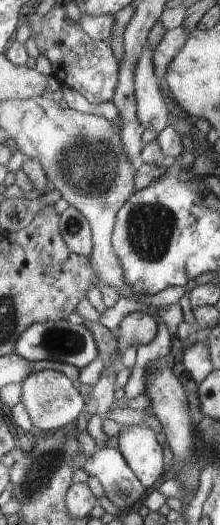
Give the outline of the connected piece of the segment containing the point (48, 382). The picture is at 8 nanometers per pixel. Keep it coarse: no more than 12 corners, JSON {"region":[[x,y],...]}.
{"region":[[44,369],[22,383],[37,432],[76,421],[84,398],[64,373]]}

